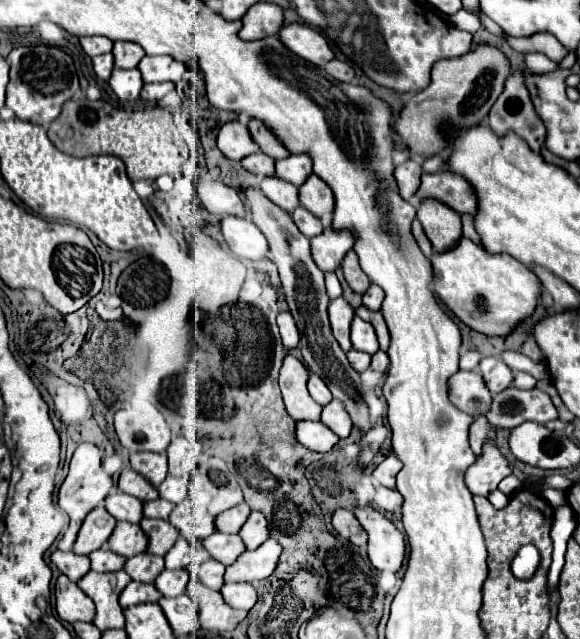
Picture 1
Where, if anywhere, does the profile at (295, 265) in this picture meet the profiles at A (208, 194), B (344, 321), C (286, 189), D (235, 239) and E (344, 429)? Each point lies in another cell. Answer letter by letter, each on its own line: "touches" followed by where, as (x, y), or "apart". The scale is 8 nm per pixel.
A: touches (244, 201)
B: touches (332, 331)
C: touches (272, 201)
D: touches (262, 234)
E: touches (345, 409)

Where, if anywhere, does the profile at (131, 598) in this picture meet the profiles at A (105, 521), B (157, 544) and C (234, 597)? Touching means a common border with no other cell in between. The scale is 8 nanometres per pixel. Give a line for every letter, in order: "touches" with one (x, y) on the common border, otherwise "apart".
A: apart
B: apart
C: apart

